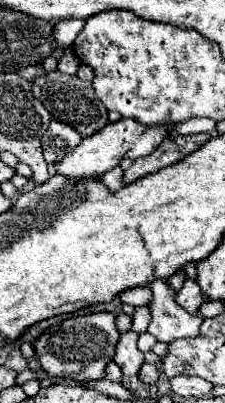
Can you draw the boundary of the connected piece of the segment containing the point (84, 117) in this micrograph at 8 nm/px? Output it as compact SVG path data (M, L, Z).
M50 70L32 80L32 94L36 94L36 98L44 104L44 108L50 112L54 120L72 126L82 136L90 136L108 124L108 116L106 116L108 112L104 110L104 104L100 104L100 100L96 98L92 84L82 82L78 76L70 76L60 70Z

